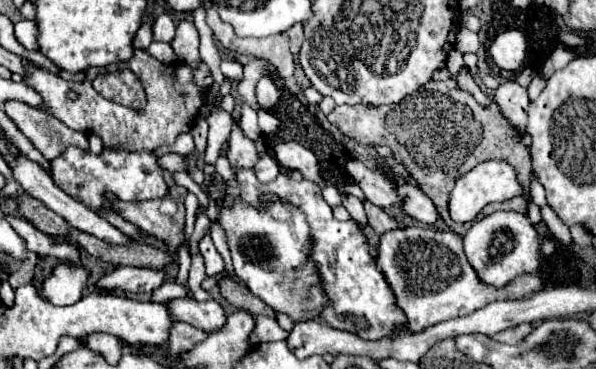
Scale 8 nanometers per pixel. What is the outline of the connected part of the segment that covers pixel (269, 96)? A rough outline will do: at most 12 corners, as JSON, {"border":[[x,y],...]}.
{"border":[[269,76],[257,84],[255,96],[263,110],[279,100],[279,92]]}

